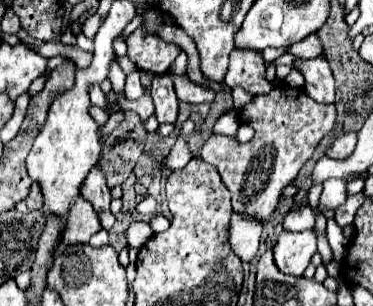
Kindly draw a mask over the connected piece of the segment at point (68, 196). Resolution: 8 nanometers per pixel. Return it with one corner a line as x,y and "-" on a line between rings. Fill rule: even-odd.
76,69
76,83
72,89
56,95
48,109
48,119
38,133
34,147
26,159
28,175
40,183
44,193
44,213
56,213
64,215
74,199
78,197
78,189
92,169
92,165
100,157
100,135
98,125
92,121
92,115
88,113
92,101
88,95
88,89
94,85
100,85
106,79
106,69

